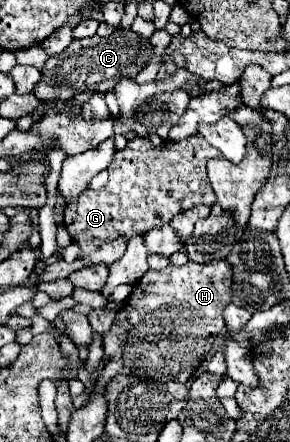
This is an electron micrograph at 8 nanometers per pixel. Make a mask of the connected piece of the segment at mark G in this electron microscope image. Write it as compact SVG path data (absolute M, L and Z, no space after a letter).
M198 133L188 137L188 141L178 141L178 143L164 141L158 147L152 145L144 137L136 137L136 139L128 141L128 145L122 151L116 151L116 157L112 159L112 163L108 167L108 171L110 171L108 185L102 189L84 191L82 195L76 197L76 201L72 201L68 205L68 209L72 213L64 213L66 231L70 233L72 241L80 245L80 259L84 259L88 265L98 265L98 263L112 265L114 261L118 261L124 255L128 239L134 233L146 233L156 225L164 225L178 211L188 209L192 205L214 203L216 197L214 197L212 187L206 177L206 161L210 157L220 157L220 155L222 153L218 149L214 149L212 145L208 145L208 141L204 141L204 137L200 137Z

